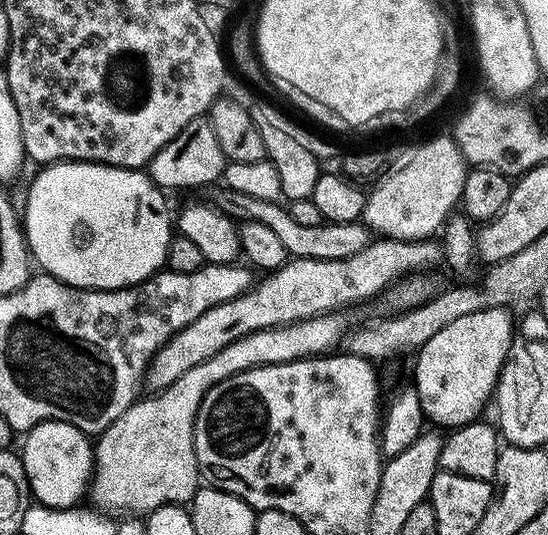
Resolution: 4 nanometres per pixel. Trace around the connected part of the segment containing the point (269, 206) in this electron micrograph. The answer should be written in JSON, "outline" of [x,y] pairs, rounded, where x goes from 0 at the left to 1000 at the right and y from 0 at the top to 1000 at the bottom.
{"outline":[[[432,359],[422,361],[414,370],[418,372],[414,394],[432,413],[462,411],[474,415],[478,422],[493,422],[493,430],[500,430],[500,437],[507,437],[507,452],[515,452],[527,480],[542,486],[551,482],[580,482],[582,486],[639,482],[639,475],[653,475],[653,467],[661,467],[675,452],[673,428],[657,415],[646,419],[586,415],[573,422],[551,422],[551,415],[536,415],[536,407],[516,379],[478,370],[456,370],[453,363],[434,363]]]}

